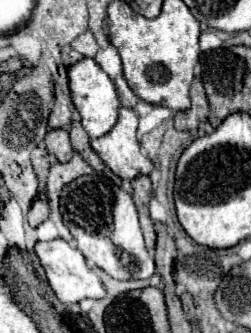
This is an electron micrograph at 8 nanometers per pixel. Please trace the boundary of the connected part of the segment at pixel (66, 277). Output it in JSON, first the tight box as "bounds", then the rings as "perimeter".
{"bounds":[36,240,106,304],"perimeter":[[[50,240],[50,242],[38,242],[36,254],[42,262],[42,268],[46,272],[48,284],[52,286],[54,294],[62,304],[74,304],[84,298],[104,298],[106,290],[102,286],[102,280],[88,268],[84,256],[80,250],[72,248],[66,240]]]}

